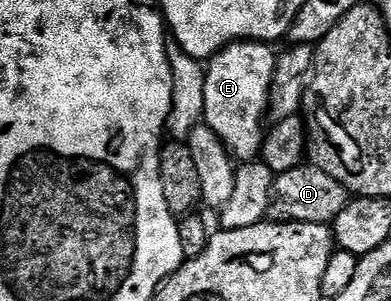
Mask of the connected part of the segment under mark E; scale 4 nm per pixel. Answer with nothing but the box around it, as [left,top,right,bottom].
[203,41,278,163]

